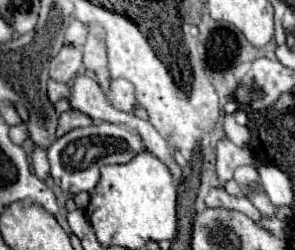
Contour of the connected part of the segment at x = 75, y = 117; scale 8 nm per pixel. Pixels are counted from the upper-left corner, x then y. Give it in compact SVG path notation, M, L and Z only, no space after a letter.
M66 110L60 114L60 124L58 124L58 130L56 130L56 136L64 136L66 132L78 128L78 126L90 126L92 124L92 118L78 112L78 110Z

